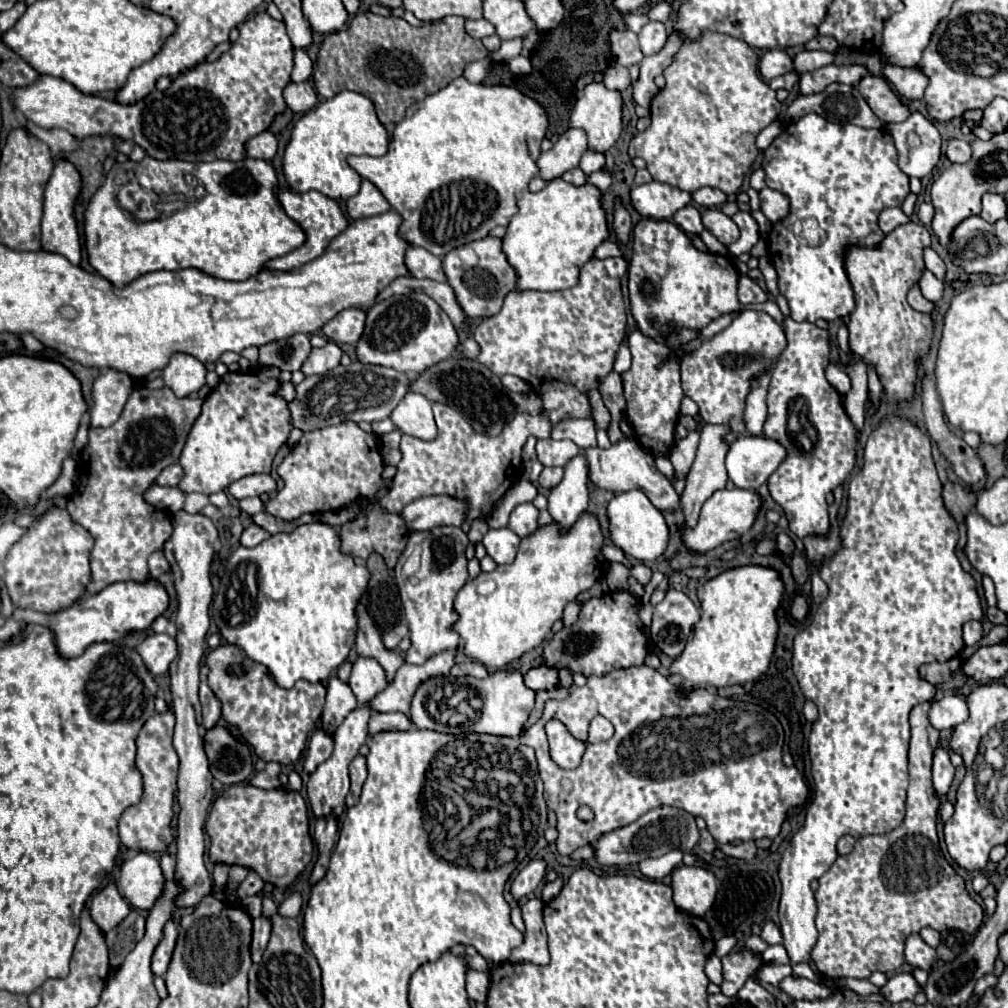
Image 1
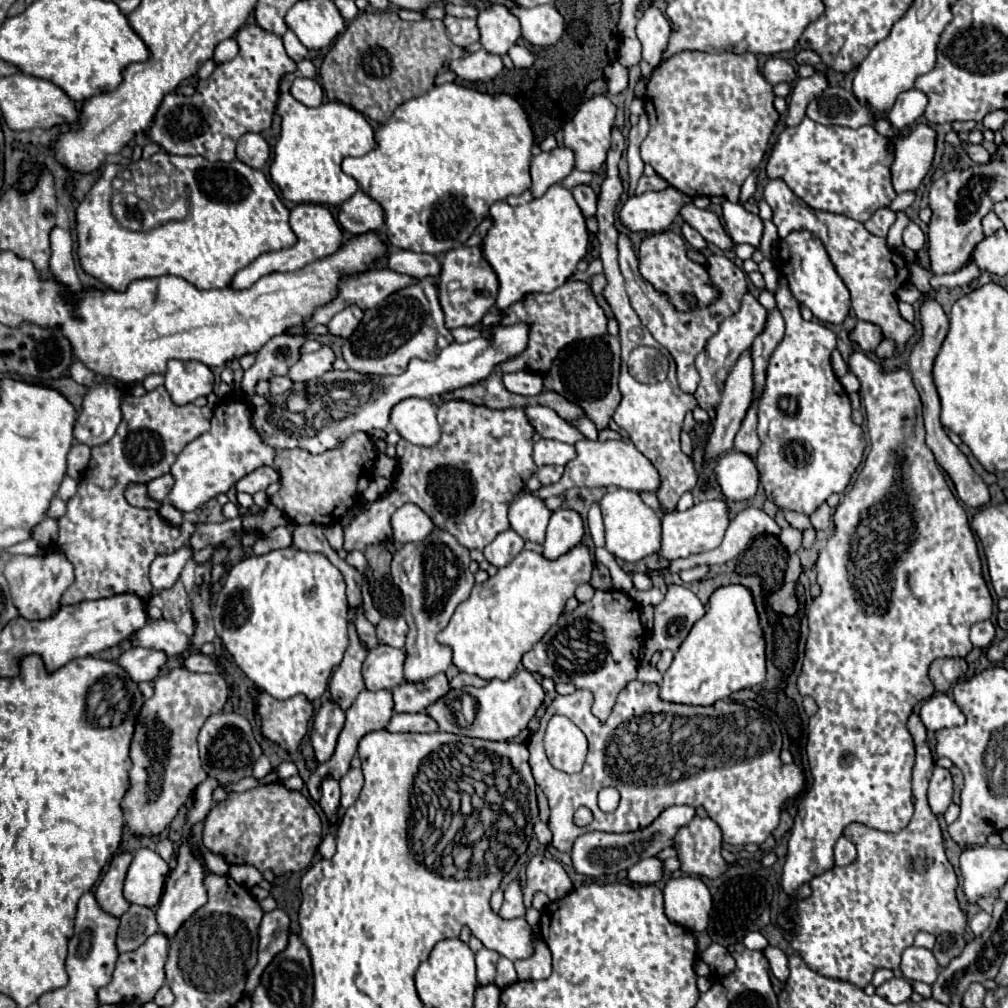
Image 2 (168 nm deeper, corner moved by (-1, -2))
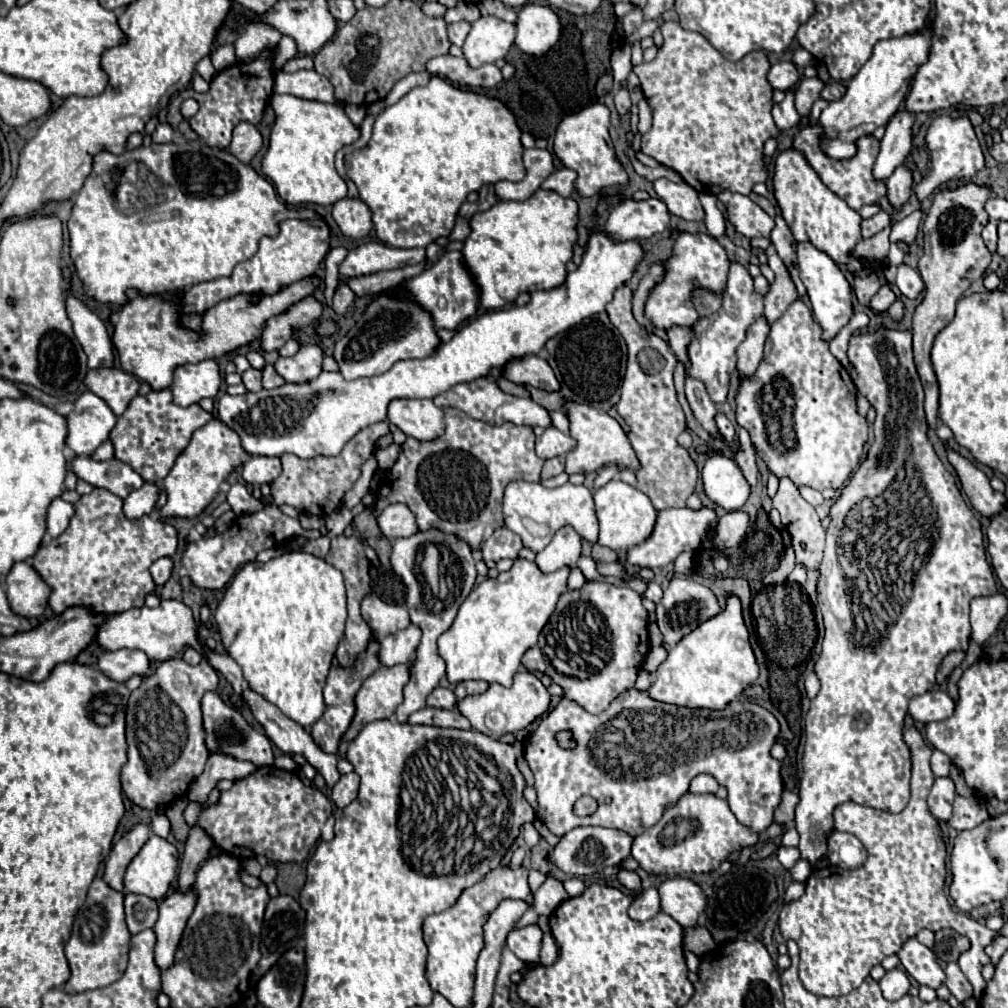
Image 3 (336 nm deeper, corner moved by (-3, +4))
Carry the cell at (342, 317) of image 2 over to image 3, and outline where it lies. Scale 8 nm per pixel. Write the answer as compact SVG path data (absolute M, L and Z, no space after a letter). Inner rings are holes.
M338 279L338 287L336 287L334 299L332 299L332 309L334 309L334 313L336 313L336 315L346 315L346 313L350 311L352 303L354 303L354 297L356 297L356 295L350 291L350 287L348 287L342 279Z

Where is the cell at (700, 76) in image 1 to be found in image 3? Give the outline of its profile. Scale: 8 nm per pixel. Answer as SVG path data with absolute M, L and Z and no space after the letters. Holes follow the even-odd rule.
M662 23L664 43L650 63L640 63L634 73L640 79L642 93L652 109L652 129L642 135L642 153L654 157L658 163L678 171L682 179L698 193L718 195L720 191L738 191L750 195L756 183L764 183L770 175L764 167L764 143L778 135L778 127L772 119L772 87L766 79L770 69L764 51L752 51L736 63L726 61L700 33L686 31L680 23Z

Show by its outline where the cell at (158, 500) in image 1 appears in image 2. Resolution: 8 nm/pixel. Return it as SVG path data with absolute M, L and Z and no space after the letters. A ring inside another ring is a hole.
M128 485L126 489L126 501L134 507L144 507L144 509L160 509L160 501L152 499L146 491L146 485Z

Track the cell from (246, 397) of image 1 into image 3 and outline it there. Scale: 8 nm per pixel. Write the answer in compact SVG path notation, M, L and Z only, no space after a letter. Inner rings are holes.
M212 419L192 435L188 447L180 453L172 471L164 479L164 491L168 501L158 509L158 513L162 517L198 517L216 497L218 485L246 457L248 453L240 447L238 435L228 429L220 419Z

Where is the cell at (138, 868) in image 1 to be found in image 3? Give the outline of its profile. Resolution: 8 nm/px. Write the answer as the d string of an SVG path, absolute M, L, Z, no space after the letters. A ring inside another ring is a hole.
M152 835L132 859L124 875L124 891L152 899L164 899L178 869L178 849L166 839Z

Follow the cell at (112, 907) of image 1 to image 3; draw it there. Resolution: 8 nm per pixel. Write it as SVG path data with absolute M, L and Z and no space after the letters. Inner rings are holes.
M136 823L128 833L122 835L122 839L112 847L110 857L106 861L106 869L104 869L104 881L116 889L122 891L122 879L124 879L124 871L128 867L128 863L136 857L136 853L142 849L142 845L148 841L150 837L150 825L146 823Z

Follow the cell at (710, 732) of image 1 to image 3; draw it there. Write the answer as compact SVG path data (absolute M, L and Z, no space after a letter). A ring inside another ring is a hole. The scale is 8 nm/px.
M628 689L626 695L618 695L600 715L592 715L586 713L578 703L562 697L562 701L542 717L538 729L530 735L530 739L524 741L524 759L534 773L534 789L538 795L536 815L540 815L540 821L558 837L580 825L622 829L636 837L662 817L662 811L668 803L678 801L688 791L688 785L696 775L710 773L722 787L728 789L728 805L738 821L762 833L774 821L774 809L780 803L782 793L780 761L770 755L770 747L774 745L778 731L778 719L770 711L756 703L740 699L732 701L722 711L686 709L654 701L652 697L648 697L648 693ZM562 731L572 733L572 739L576 743L574 749L560 747L556 735ZM582 795L590 795L598 801L596 813L588 817L578 817L572 813L574 803ZM606 797L612 799L610 805L604 803Z

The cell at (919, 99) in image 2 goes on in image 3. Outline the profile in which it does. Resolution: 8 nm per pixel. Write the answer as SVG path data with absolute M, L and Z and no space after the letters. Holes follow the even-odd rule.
M898 111L886 125L886 135L880 143L880 155L876 157L876 165L872 169L872 177L876 181L886 181L894 169L906 161L906 155L912 147L912 123L912 113Z

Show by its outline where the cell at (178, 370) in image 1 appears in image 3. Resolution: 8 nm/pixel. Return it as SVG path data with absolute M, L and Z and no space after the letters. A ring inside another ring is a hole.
M214 359L182 365L174 371L174 403L180 407L190 407L204 397L214 399L220 389L220 383L220 369Z

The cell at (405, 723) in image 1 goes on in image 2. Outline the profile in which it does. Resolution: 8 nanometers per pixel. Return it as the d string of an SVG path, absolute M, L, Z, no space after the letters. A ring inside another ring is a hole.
M394 713L386 729L390 733L430 733L438 731L438 725L426 713Z

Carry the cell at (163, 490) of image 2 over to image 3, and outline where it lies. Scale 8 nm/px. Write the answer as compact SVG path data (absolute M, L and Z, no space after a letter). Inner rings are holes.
M144 483L140 489L136 489L124 499L124 507L122 507L124 515L128 519L140 519L144 515L150 515L158 501L158 493L160 493L158 485Z

